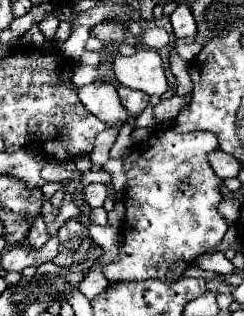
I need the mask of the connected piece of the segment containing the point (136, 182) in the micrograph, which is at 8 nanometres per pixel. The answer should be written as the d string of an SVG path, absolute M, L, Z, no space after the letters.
M157 130L145 142L135 144L125 156L127 192L123 242L119 260L103 266L109 282L121 280L165 280L175 282L205 252L219 246L227 232L227 222L217 212L223 180L213 174L207 154L217 148L211 132L177 134Z

